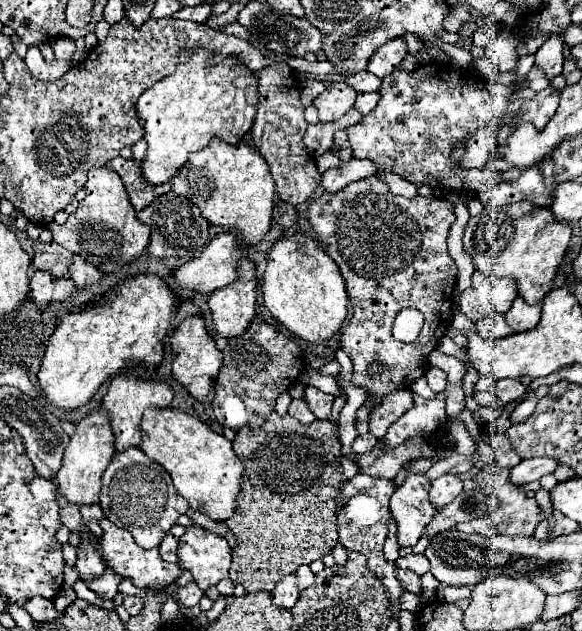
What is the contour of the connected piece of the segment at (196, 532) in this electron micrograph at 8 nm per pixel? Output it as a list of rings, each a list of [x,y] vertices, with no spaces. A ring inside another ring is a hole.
[[[189,525],[179,543],[179,565],[193,573],[199,589],[217,585],[229,575],[231,549],[225,537],[209,533],[199,525]]]

